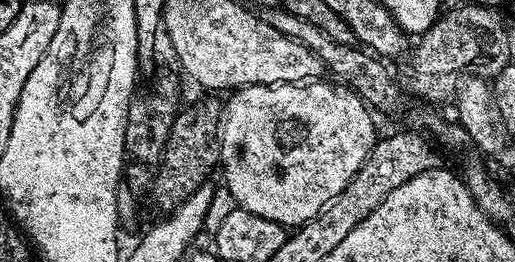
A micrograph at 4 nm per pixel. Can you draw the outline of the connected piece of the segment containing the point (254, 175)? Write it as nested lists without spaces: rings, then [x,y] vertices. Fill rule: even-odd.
[[[305,82],[303,84],[248,84],[244,88],[237,88],[231,93],[232,96],[224,104],[224,118],[220,126],[220,163],[219,167],[224,168],[224,184],[228,192],[233,196],[235,203],[244,208],[250,214],[266,218],[270,222],[278,222],[284,228],[295,230],[301,224],[310,222],[327,204],[358,174],[360,167],[366,162],[370,150],[376,145],[378,133],[376,124],[372,121],[373,113],[363,96],[357,96],[351,88],[339,83],[324,84],[325,82]]]

